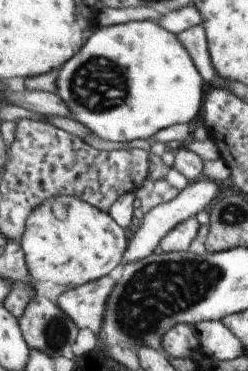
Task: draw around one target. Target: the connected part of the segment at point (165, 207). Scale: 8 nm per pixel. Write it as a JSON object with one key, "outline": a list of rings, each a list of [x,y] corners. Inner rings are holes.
{"outline":[[[200,178],[197,181],[190,182],[190,184],[183,189],[180,194],[170,202],[161,204],[153,208],[149,213],[145,213],[142,223],[129,235],[129,242],[124,253],[125,258],[131,261],[137,261],[154,253],[155,248],[160,245],[160,241],[181,222],[195,217],[200,211],[208,209],[208,206],[217,194],[218,183],[214,182],[212,178]]]}

